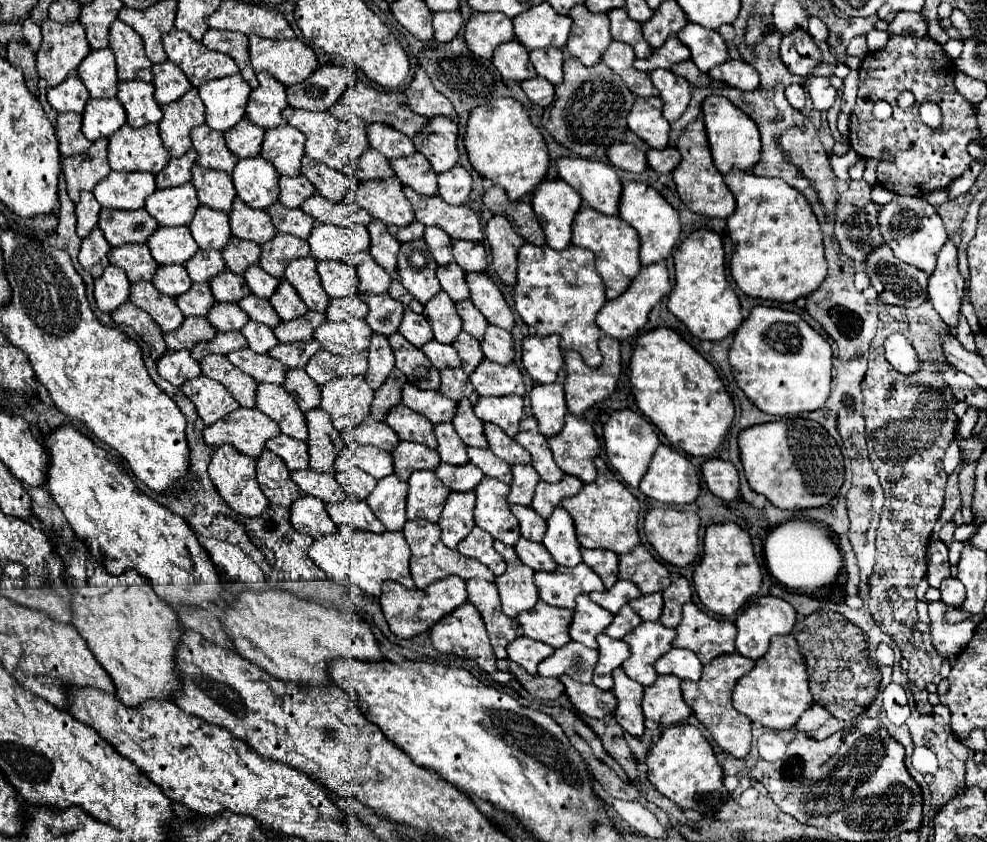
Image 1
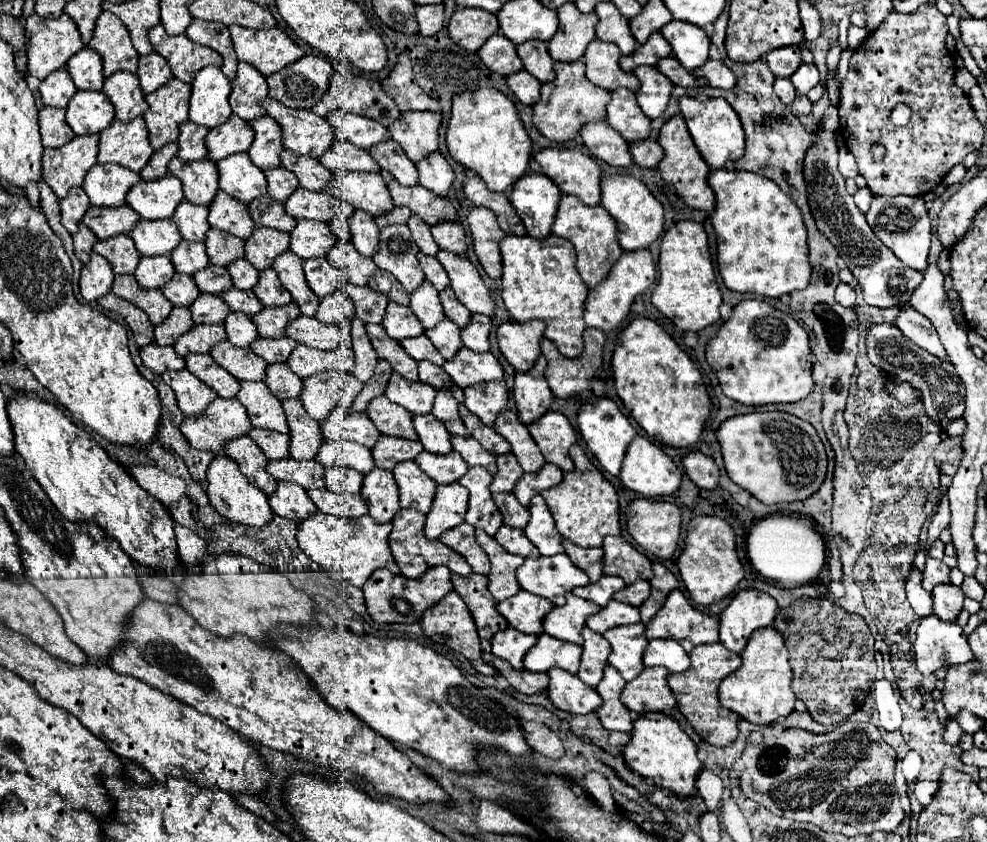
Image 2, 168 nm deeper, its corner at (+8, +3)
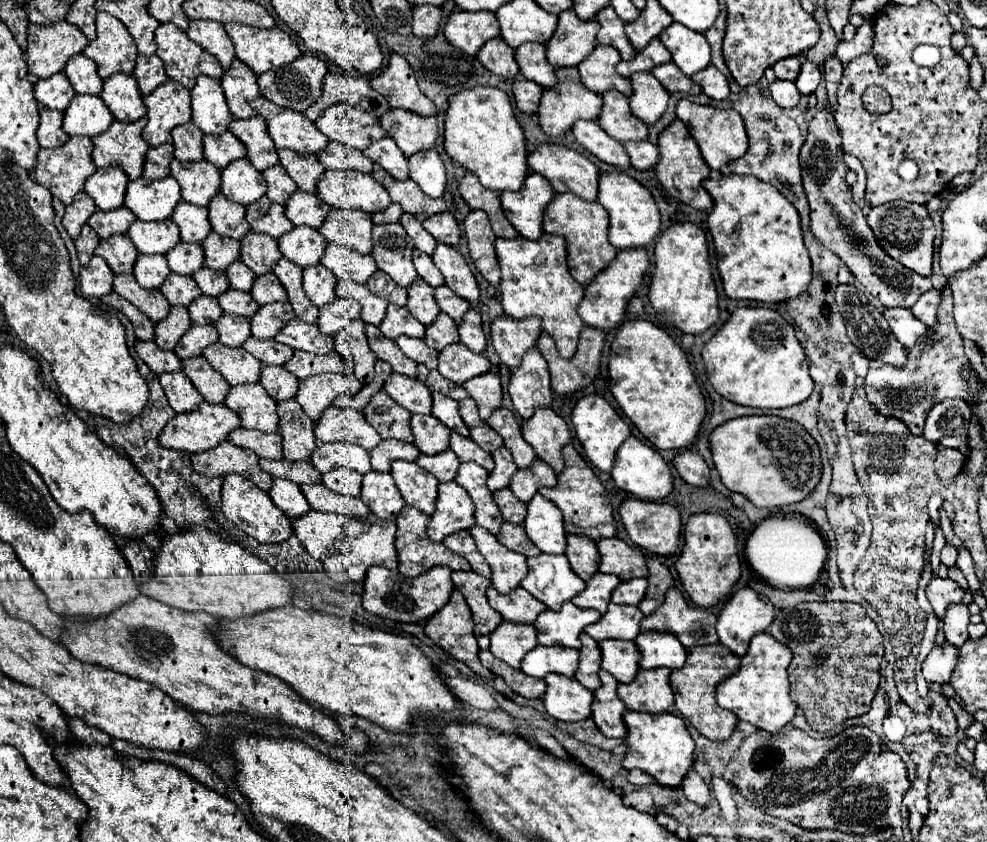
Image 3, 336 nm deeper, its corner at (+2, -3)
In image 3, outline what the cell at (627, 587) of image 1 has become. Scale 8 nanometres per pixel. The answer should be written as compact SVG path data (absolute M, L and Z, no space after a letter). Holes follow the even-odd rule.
M598 572L596 576L592 576L592 580L586 582L586 590L578 596L572 598L572 602L580 608L592 608L592 610L598 610L598 612L606 612L608 604L610 604L610 596L612 592L620 586L622 582L612 576L612 574L602 574Z

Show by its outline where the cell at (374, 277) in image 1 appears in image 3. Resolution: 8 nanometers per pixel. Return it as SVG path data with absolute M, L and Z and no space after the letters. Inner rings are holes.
M330 244L324 252L320 264L324 264L328 270L334 272L340 280L352 280L356 284L366 284L368 278L378 270L374 264L374 258L368 254L360 254L354 248Z

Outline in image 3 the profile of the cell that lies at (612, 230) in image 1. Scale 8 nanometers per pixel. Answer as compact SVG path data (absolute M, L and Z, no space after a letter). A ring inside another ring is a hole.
M556 194L544 212L544 232L566 238L568 244L568 268L580 284L590 284L610 260L616 258L618 250L608 242L608 212L598 202L586 202L572 194Z

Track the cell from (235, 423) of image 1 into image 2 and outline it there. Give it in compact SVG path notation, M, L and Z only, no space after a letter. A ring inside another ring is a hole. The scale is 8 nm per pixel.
M216 398L200 416L186 416L178 428L192 448L222 454L224 442L248 434L252 424L238 400Z

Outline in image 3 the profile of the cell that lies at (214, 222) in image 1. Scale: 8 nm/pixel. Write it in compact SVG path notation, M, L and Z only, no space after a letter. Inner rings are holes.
M180 202L174 208L172 220L180 228L180 238L184 242L202 242L212 230L208 222L208 208L204 206L192 206L188 202Z

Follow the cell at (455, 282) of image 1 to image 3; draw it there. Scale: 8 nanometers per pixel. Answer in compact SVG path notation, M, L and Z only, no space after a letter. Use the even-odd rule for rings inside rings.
M414 250L414 266L416 266L416 272L422 280L426 280L432 288L438 288L438 286L444 286L444 276L442 272L434 266L432 258L428 254L422 254L420 250Z

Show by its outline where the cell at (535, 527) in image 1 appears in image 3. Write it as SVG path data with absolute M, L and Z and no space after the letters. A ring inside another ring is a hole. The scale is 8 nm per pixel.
M504 488L500 492L494 492L494 500L502 512L502 518L506 522L512 522L512 524L524 524L526 520L526 514L528 514L528 508L524 502L520 502L512 490Z

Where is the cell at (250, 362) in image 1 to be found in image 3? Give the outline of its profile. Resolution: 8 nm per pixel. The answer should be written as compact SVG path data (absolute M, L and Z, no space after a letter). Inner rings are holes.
M220 342L204 350L204 358L226 378L228 384L252 384L260 380L262 362L252 358L244 348L230 348Z

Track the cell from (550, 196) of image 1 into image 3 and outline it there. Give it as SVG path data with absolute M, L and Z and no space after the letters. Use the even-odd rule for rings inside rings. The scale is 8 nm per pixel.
M532 172L518 192L502 192L500 202L506 218L520 232L520 236L538 240L544 234L544 210L554 196L556 194L550 182L544 176Z

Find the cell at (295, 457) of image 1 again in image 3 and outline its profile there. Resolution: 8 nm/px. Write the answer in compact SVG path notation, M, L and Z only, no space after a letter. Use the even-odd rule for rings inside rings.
M238 428L228 436L228 442L250 448L258 458L268 458L268 460L280 460L282 456L282 436L280 434L264 434L260 430L244 430Z

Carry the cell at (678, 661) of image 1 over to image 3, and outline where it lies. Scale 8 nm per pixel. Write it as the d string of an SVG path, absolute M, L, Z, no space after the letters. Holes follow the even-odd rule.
M640 632L636 644L642 652L640 668L670 668L678 670L686 662L686 648L668 632Z

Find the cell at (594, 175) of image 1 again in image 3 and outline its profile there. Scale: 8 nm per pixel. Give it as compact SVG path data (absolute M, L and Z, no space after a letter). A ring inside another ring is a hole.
M542 144L538 146L534 152L528 154L528 166L542 174L546 180L550 180L552 188L558 194L566 194L566 192L574 192L578 198L586 200L586 202L596 202L598 196L598 168L580 152L572 150L572 148L564 148L564 146L556 146L556 144Z

